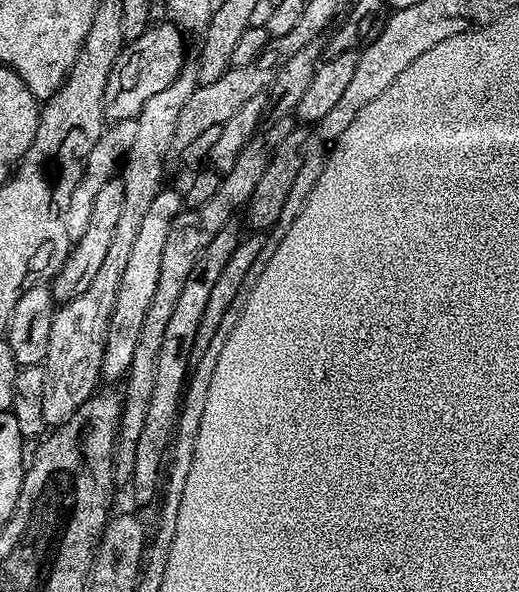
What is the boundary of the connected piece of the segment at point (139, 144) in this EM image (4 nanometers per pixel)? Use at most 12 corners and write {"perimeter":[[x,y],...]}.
{"perimeter":[[195,62],[136,116],[126,201],[86,293],[57,306],[45,424],[98,390],[108,322],[142,220],[162,189]]}

